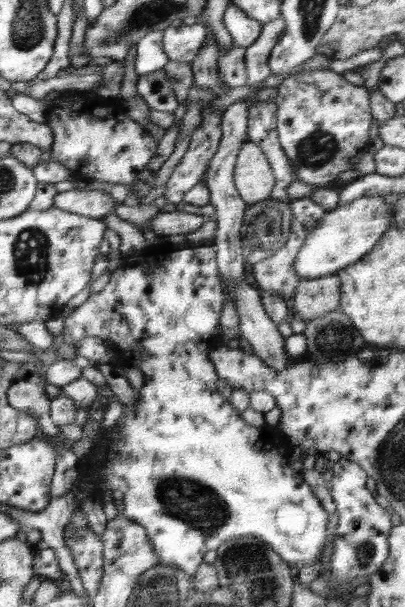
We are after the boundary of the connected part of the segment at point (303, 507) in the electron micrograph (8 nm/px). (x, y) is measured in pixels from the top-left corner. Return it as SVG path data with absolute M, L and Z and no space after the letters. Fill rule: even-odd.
M191 246L176 250L163 260L157 260L155 264L129 267L127 269L116 269L111 273L109 282L101 292L96 294L91 293L89 298L81 304L81 306L74 309L71 314L64 319L64 342L67 344L77 344L87 337L99 337L105 340L111 340L117 346L119 352L123 352L123 356L131 356L134 368L138 368L143 372L143 387L139 390L139 397L133 405L131 411L125 411L119 419L117 424L111 428L112 430L118 429L119 439L115 437L113 442L106 445L108 441L108 430L103 428L101 421L88 420L82 425L83 437L81 440L93 440L92 447L87 452L84 458L79 459L79 482L81 488L93 488L87 493L86 498L93 498L101 501L101 492L103 488L111 492L113 504L119 514L123 514L125 518L129 518L131 522L140 523L145 526L148 531L149 539L152 540L153 547L156 548L157 554L160 555L161 564L173 564L187 571L192 577L196 576L197 569L203 564L203 557L209 550L216 550L219 546L224 545L225 542L236 537L253 536L261 539L267 545L271 546L274 551L279 553L283 560L289 563L289 567L295 567L298 570L305 566L311 566L325 544L325 528L327 528L327 511L321 504L320 500L316 498L312 487L310 487L300 472L295 472L289 468L287 464L287 456L291 445L288 438L284 435L278 426L275 426L269 433L269 446L265 446L263 442L263 429L264 427L249 426L243 419L243 414L235 409L228 400L226 400L219 391L217 391L217 382L219 382L219 375L216 373L216 367L212 364L211 354L219 346L226 345L227 342L223 339L222 334L219 334L219 318L223 312L223 288L219 284L217 278L218 263L216 262L216 248L215 246ZM95 462L101 462L101 467L95 469L93 466Z

